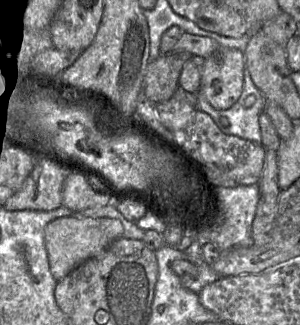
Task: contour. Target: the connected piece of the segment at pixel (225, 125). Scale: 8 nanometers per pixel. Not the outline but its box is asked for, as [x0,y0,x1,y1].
[196,69,266,144]

